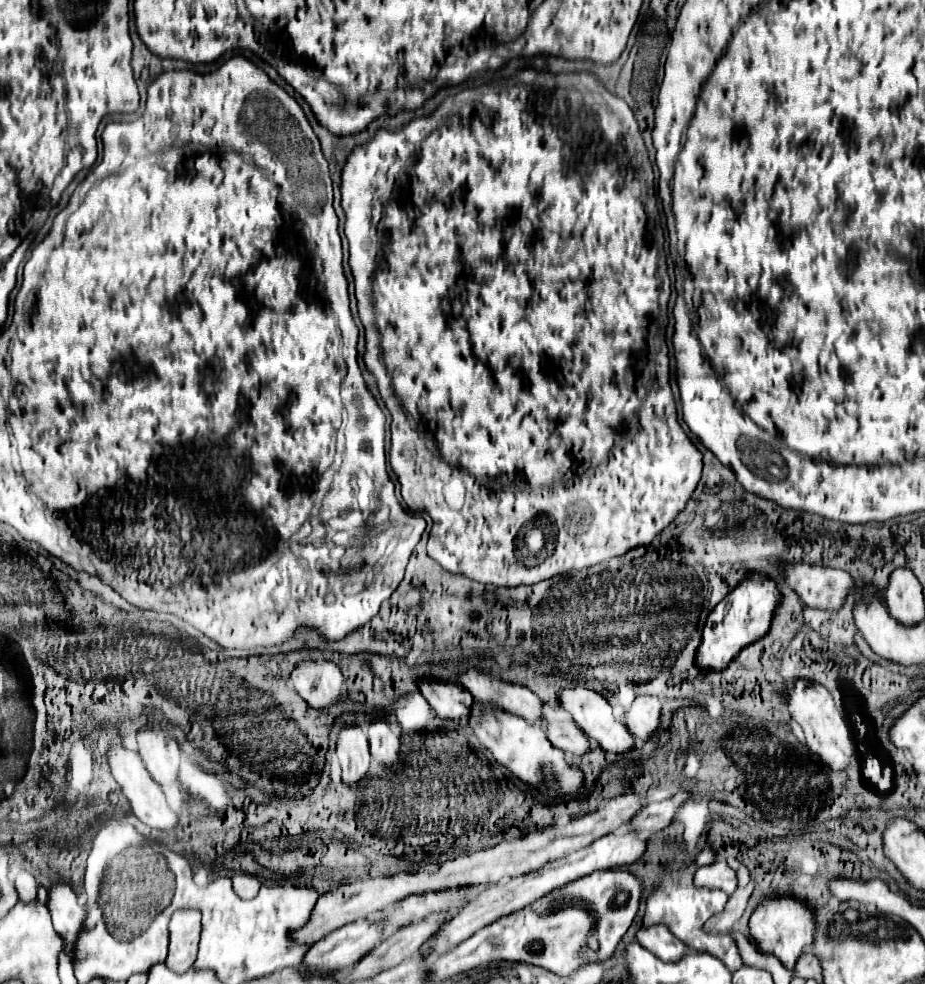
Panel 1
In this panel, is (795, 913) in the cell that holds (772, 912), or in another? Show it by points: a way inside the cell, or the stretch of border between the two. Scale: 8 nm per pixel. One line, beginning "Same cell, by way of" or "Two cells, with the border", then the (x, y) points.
Same cell, by way of (783, 914)

